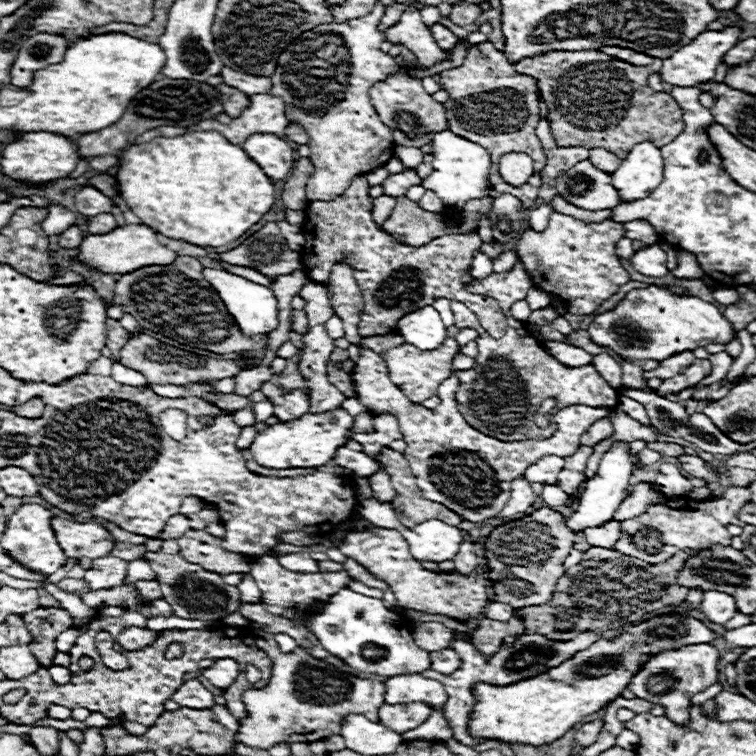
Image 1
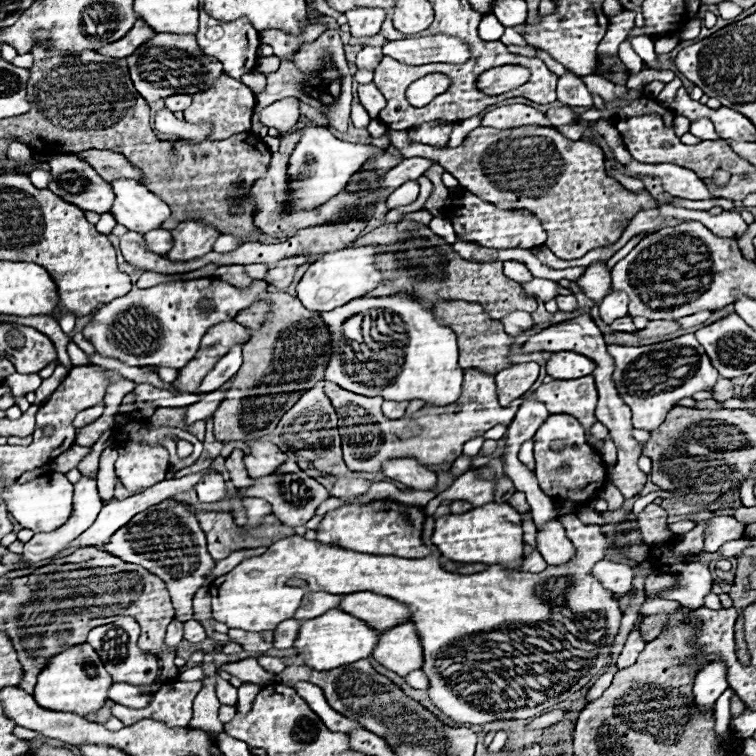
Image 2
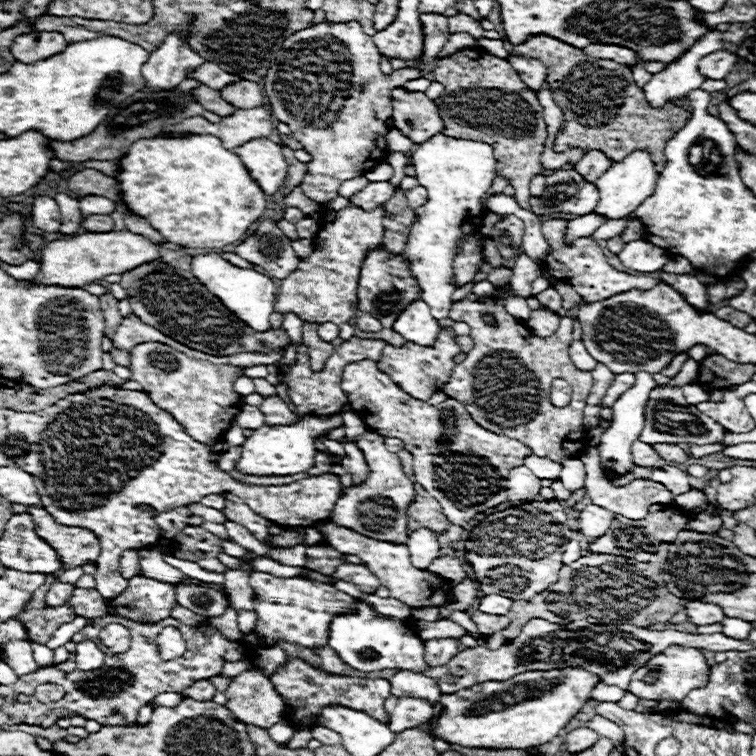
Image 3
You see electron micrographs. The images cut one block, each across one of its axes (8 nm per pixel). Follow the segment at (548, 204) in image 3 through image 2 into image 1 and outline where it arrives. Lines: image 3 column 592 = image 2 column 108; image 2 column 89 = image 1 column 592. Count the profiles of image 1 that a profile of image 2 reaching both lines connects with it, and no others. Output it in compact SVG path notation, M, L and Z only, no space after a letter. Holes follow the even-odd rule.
M588 160L578 162L564 178L558 178L556 190L570 204L584 210L606 210L622 204L618 190L612 186L612 176Z

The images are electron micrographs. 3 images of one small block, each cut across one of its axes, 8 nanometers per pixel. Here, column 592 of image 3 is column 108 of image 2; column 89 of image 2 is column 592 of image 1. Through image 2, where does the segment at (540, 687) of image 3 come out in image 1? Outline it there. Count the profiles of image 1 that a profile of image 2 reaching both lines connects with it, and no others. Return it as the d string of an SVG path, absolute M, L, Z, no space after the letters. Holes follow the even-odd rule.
M662 614L636 626L624 626L620 636L612 640L600 640L588 650L574 654L562 666L556 666L536 678L516 682L512 686L488 686L476 684L476 706L470 718L470 734L484 736L502 742L520 744L550 744L564 736L584 716L598 712L612 700L620 698L628 688L628 682L642 670L648 656L670 652L692 642L714 642L716 634L700 620L688 614Z

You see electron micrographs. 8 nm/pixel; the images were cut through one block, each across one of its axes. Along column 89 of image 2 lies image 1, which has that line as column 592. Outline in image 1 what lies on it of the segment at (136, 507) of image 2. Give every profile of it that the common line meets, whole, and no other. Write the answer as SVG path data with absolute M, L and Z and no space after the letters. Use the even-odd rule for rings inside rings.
M610 520L608 524L600 526L600 528L586 528L584 530L584 538L590 546L598 546L598 548L610 548L618 542L620 538L620 522Z

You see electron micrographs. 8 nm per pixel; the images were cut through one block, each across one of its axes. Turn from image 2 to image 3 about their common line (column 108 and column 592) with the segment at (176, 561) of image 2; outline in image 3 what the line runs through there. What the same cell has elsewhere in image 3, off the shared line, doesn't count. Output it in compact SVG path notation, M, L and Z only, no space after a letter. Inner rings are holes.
M652 504L648 508L648 514L646 518L642 520L628 520L624 516L616 516L612 520L612 528L596 538L594 542L590 542L588 550L594 552L594 554L614 554L614 556L626 556L626 558L636 558L640 562L646 562L646 548L642 548L644 544L650 544L650 546L658 546L660 542L672 542L676 538L676 534L684 528L694 528L694 530L700 530L700 532L716 532L718 528L722 526L722 520L720 520L720 514L718 516L712 516L712 514L686 514L678 508L670 508L670 506L664 506L664 504Z

